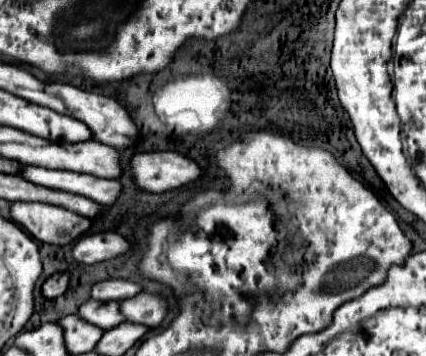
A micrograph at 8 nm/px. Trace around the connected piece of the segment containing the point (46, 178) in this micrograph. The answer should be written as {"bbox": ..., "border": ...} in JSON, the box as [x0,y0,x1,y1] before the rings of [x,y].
{"bbox":[21,166,123,206],"border":[[[25,166],[21,176],[33,184],[73,192],[73,194],[91,198],[99,204],[105,204],[105,206],[115,204],[119,200],[119,196],[123,194],[123,186],[117,180],[105,180],[105,178],[67,172],[67,170],[49,170],[49,168]]]}

